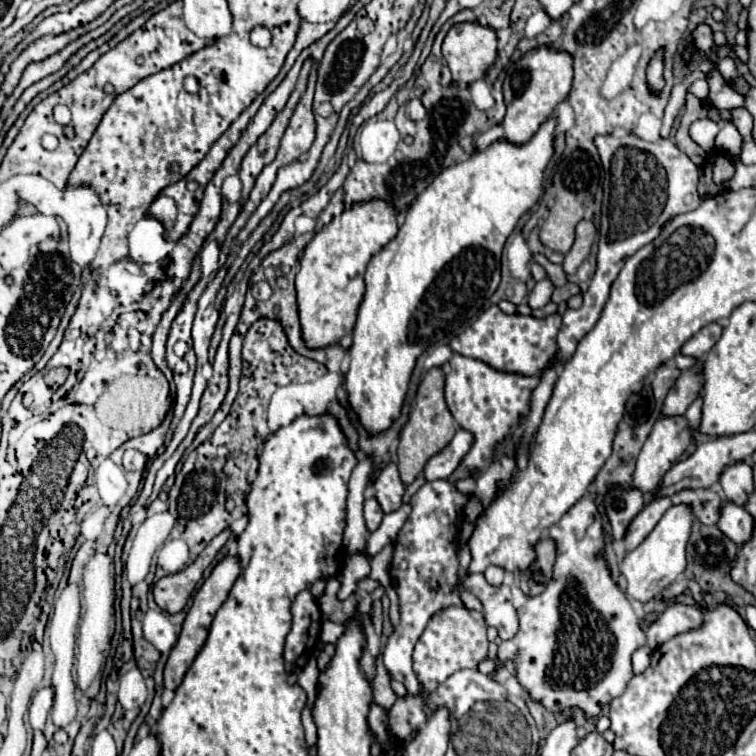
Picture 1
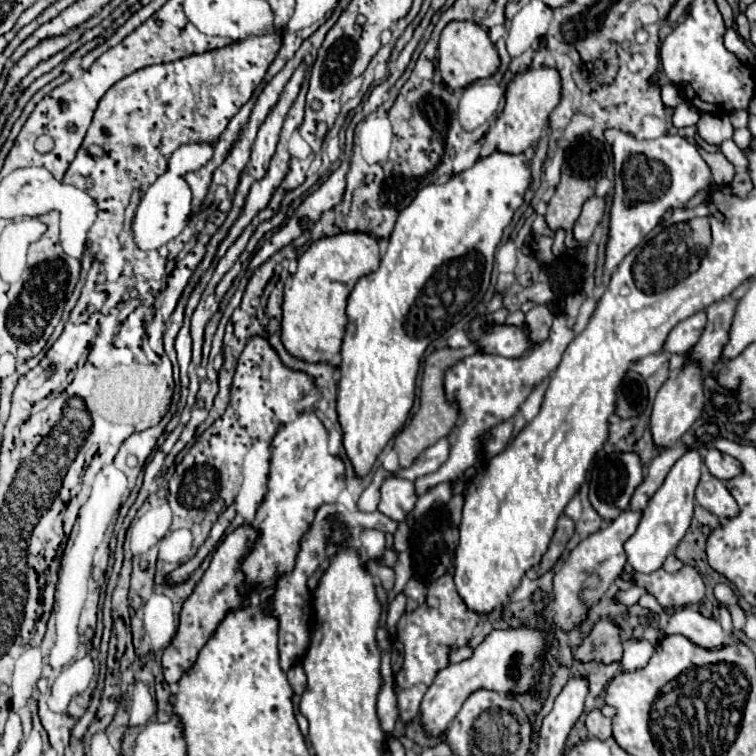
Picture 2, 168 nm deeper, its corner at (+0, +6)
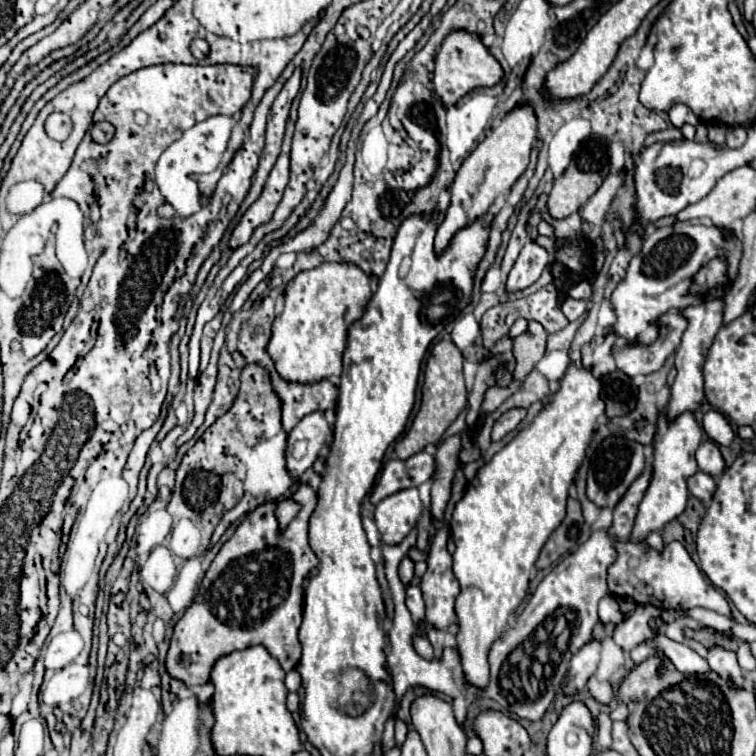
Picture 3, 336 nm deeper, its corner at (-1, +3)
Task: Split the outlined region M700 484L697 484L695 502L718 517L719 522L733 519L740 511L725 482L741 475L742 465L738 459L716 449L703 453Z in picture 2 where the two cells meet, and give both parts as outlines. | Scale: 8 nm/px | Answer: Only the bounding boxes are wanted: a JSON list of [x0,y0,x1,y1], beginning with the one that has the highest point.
[[703,449,742,482],[695,465,740,524]]

